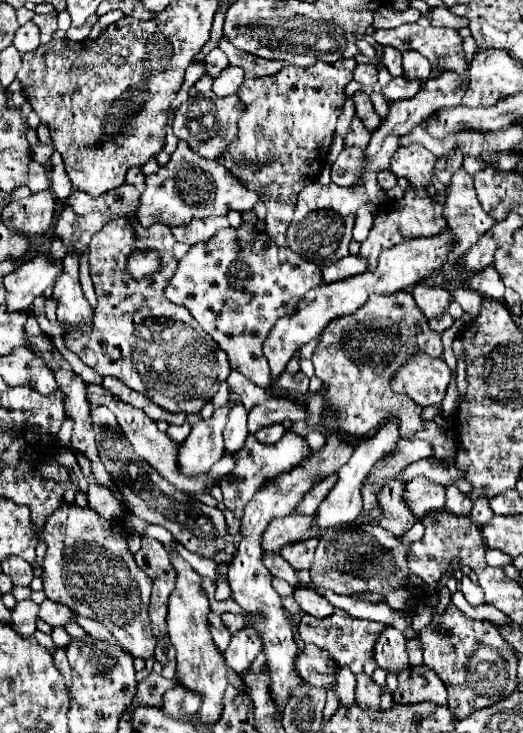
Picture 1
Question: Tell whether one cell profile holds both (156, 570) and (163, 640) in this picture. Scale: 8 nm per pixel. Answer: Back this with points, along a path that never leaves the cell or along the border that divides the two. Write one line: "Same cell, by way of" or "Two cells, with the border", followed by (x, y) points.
Same cell, by way of (156, 605)

